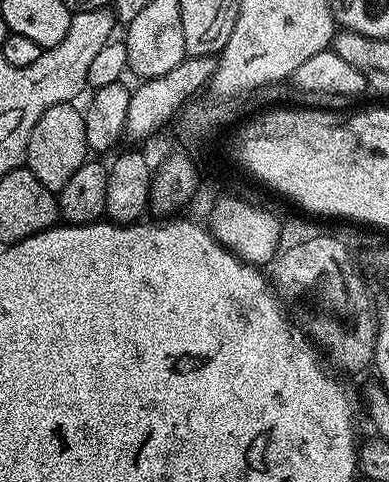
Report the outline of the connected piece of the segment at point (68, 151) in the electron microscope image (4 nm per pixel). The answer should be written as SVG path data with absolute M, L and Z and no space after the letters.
M73 103L47 107L43 115L39 115L39 123L31 131L31 139L27 139L27 151L24 164L43 183L43 187L54 191L60 191L83 167L83 163L90 156L91 150L87 143L87 131L85 130L85 115L80 108Z

